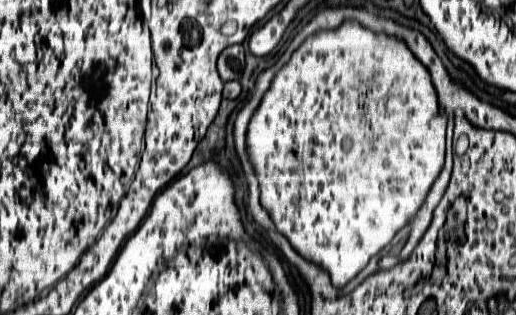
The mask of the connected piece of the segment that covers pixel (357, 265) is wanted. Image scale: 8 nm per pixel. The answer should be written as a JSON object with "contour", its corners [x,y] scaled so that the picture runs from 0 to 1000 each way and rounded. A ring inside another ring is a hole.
{"contour":[[[669,63],[649,95],[630,89],[630,95],[603,108],[564,171],[560,197],[533,235],[521,286],[510,298],[498,349],[486,368],[475,451],[479,451],[483,514],[494,540],[498,578],[502,578],[506,648],[521,673],[529,711],[537,717],[537,737],[548,743],[564,768],[564,781],[572,787],[572,800],[579,813],[587,813],[595,832],[607,832],[610,844],[626,851],[638,870],[641,902],[649,914],[665,914],[672,895],[680,895],[715,838],[715,825],[723,813],[731,813],[762,762],[762,749],[789,705],[797,705],[808,686],[839,578],[851,565],[851,552],[859,540],[866,362],[855,356],[855,330],[851,330],[851,343],[843,343],[843,356],[835,356],[835,279],[839,279],[839,260],[835,260],[831,222],[800,178],[800,165],[789,152],[789,140],[781,127],[769,127],[769,114],[750,114],[742,102],[723,102],[715,89],[703,95],[703,83],[692,63]],[[672,438],[680,444],[676,463],[665,457],[665,444],[672,444]]]}

